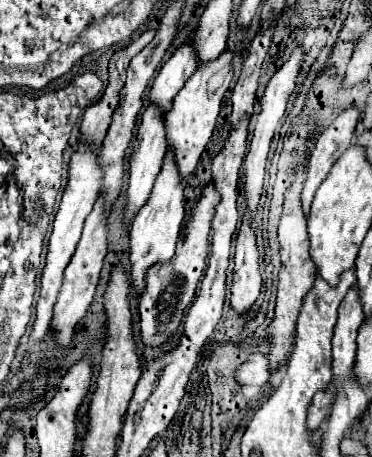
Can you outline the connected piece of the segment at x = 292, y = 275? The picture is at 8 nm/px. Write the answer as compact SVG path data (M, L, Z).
M304 166L296 170L296 180L294 184L288 188L286 192L286 200L284 200L284 214L280 218L280 226L278 226L278 242L280 242L280 260L282 260L282 268L278 274L278 296L276 296L276 310L274 310L274 320L270 322L270 342L272 342L272 350L268 354L270 358L270 370L274 372L282 360L286 360L286 356L292 350L292 342L294 342L294 328L296 328L296 318L302 306L302 298L306 294L306 290L312 288L314 282L314 272L316 266L310 258L308 252L308 232L306 232L306 218L302 214L300 208L300 188L304 184Z

